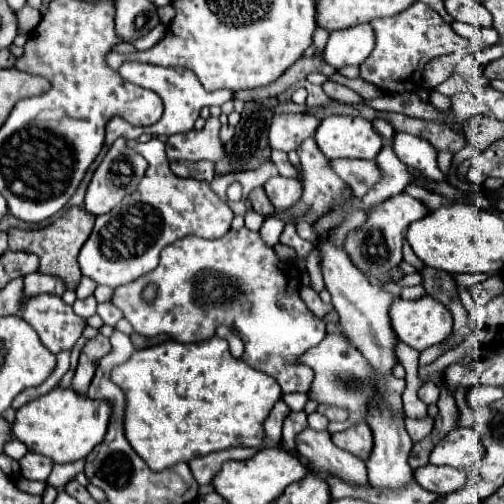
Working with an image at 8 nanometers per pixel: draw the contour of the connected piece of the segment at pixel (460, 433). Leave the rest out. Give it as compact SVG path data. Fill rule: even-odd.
M457 428L435 446L429 462L435 466L461 468L467 456L473 456L473 462L477 464L483 458L483 444L477 440L475 430Z

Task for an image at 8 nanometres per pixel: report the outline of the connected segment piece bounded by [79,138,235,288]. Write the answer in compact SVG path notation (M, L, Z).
M151 138L145 144L137 144L135 150L149 162L143 180L139 182L137 190L131 192L131 196L125 196L121 200L121 204L117 204L111 212L97 216L95 228L79 252L79 266L81 266L83 276L91 276L97 284L105 284L109 288L123 286L123 284L137 280L139 276L151 272L159 264L161 248L173 244L175 240L179 240L183 236L195 234L201 238L219 238L219 236L227 234L231 220L235 216L233 210L229 208L229 204L211 190L209 182L195 180L195 178L179 178L171 172L169 160L165 154L165 144L161 140Z

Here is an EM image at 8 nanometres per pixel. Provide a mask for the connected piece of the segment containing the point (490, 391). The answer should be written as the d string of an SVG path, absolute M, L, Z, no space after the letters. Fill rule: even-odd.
M477 386L469 392L469 402L473 408L477 406L487 406L495 400L499 400L503 396L503 390L501 388L493 388L493 386Z

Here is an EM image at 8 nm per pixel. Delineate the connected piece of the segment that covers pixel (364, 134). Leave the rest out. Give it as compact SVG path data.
M327 116L321 120L317 132L315 132L315 142L319 150L323 152L325 158L375 158L381 150L381 136L373 130L371 122L365 118L353 118L353 116Z

